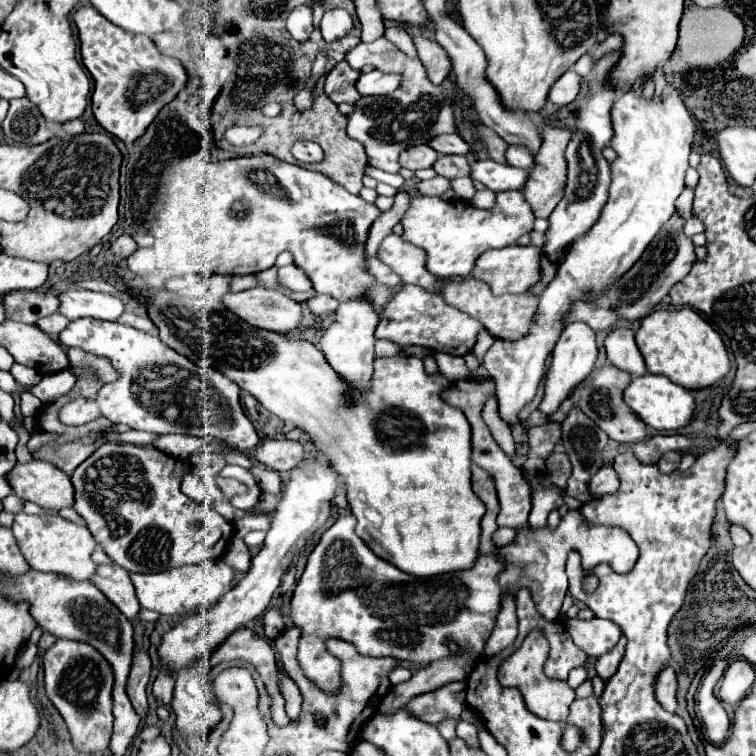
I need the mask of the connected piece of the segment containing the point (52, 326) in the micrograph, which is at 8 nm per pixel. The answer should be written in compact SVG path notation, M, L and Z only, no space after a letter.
M52 313L50 317L40 319L40 321L38 321L38 327L40 327L42 331L46 331L48 335L56 337L56 335L60 335L60 331L66 329L68 323L70 323L70 321L68 321L64 315L60 315L60 313Z

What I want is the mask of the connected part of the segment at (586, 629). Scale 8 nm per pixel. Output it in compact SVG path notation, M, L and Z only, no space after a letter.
M568 619L568 633L589 657L599 657L612 650L620 639L620 627L608 619Z

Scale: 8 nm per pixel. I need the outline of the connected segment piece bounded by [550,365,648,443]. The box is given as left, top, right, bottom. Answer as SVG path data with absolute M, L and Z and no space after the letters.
M612 365L596 367L576 387L576 391L560 405L560 409L556 413L552 413L550 419L562 423L570 409L580 407L580 411L584 411L612 441L616 441L616 443L636 443L636 441L642 441L648 435L648 427L640 419L636 419L636 415L630 411L630 407L622 399L622 391L626 389L628 383L630 383L630 375L620 371L618 367L612 367Z

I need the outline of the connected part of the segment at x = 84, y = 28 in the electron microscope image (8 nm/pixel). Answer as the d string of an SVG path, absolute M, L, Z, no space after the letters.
M94 7L76 9L72 19L82 43L82 61L96 83L92 95L96 121L124 143L136 141L154 121L158 111L186 85L188 77L182 63L162 55L150 37L128 33L112 25Z

